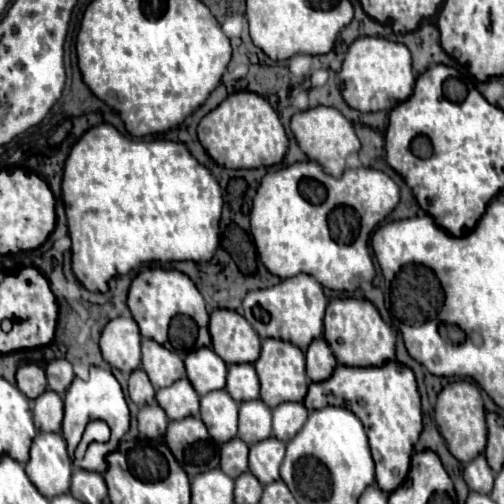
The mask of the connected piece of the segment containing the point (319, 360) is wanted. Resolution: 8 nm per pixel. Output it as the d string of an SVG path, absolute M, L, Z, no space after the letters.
M324 338L314 340L306 350L306 376L312 382L326 380L336 368L336 358L332 356L332 350L328 348Z

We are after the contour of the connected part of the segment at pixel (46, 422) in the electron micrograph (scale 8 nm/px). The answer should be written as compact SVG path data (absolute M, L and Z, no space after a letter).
M44 390L32 402L32 420L36 428L42 432L60 432L62 416L64 416L64 402L52 390Z

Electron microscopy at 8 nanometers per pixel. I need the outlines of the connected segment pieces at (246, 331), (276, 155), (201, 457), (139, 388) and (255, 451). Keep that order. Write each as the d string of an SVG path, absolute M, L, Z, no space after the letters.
M214 310L210 314L210 336L214 352L230 366L254 362L260 356L260 336L234 310Z
M234 92L198 124L198 140L222 168L260 168L280 164L288 150L284 126L268 100L254 92Z
M198 416L172 420L166 430L166 444L188 478L208 472L220 462L218 444L210 438L204 422Z
M136 368L130 378L128 378L128 394L132 398L134 404L144 406L144 404L152 404L154 402L154 394L156 390L152 388L146 372L142 368Z
M274 436L250 446L250 456L248 456L250 472L260 480L260 484L266 486L280 478L278 470L280 470L280 460L284 460L284 450L286 444L282 440L276 440Z

